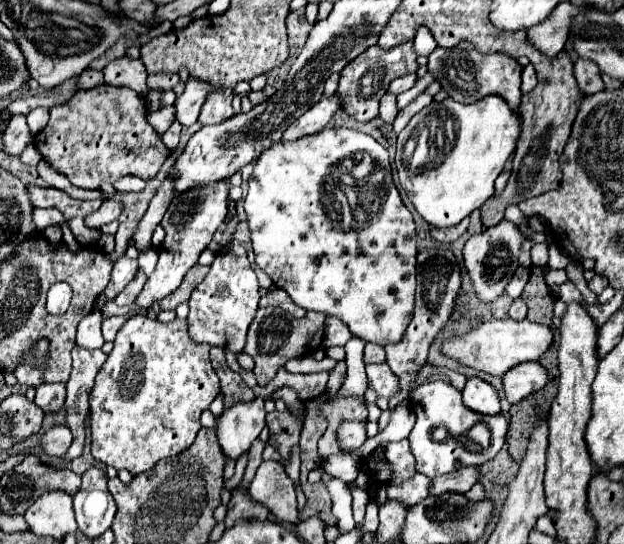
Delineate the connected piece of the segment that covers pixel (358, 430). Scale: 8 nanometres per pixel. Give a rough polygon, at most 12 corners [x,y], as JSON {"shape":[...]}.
{"shape":[[342,421],[338,445],[352,453],[366,441],[366,421]]}

